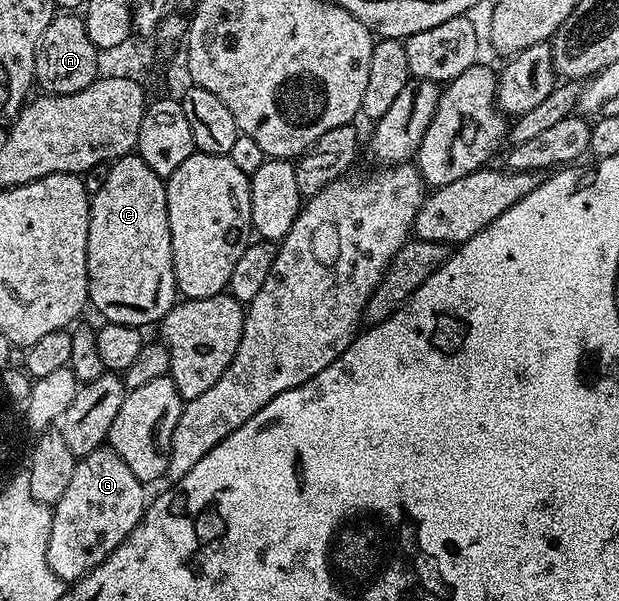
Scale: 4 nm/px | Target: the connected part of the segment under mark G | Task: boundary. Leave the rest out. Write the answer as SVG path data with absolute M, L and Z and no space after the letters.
M101 449L83 456L77 462L66 493L62 493L60 500L51 508L52 524L46 557L50 561L50 569L54 569L57 577L71 585L102 561L106 561L106 557L110 557L110 553L114 553L114 549L118 549L118 545L122 545L122 541L126 541L128 534L140 523L146 506L144 491L145 484L138 477L134 477L134 473L130 473L130 465L126 465L126 461L118 457L118 453L111 449Z

